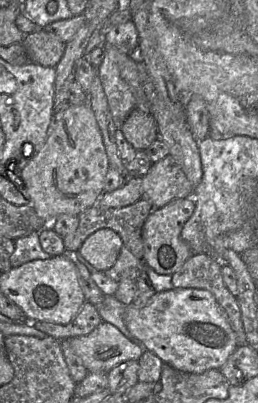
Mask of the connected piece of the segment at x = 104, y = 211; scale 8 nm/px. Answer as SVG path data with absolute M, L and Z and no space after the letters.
M145 198L121 208L92 206L78 216L77 230L63 238L65 251L78 251L89 235L97 230L110 228L117 232L123 244L144 262L142 229L153 209L153 205Z

